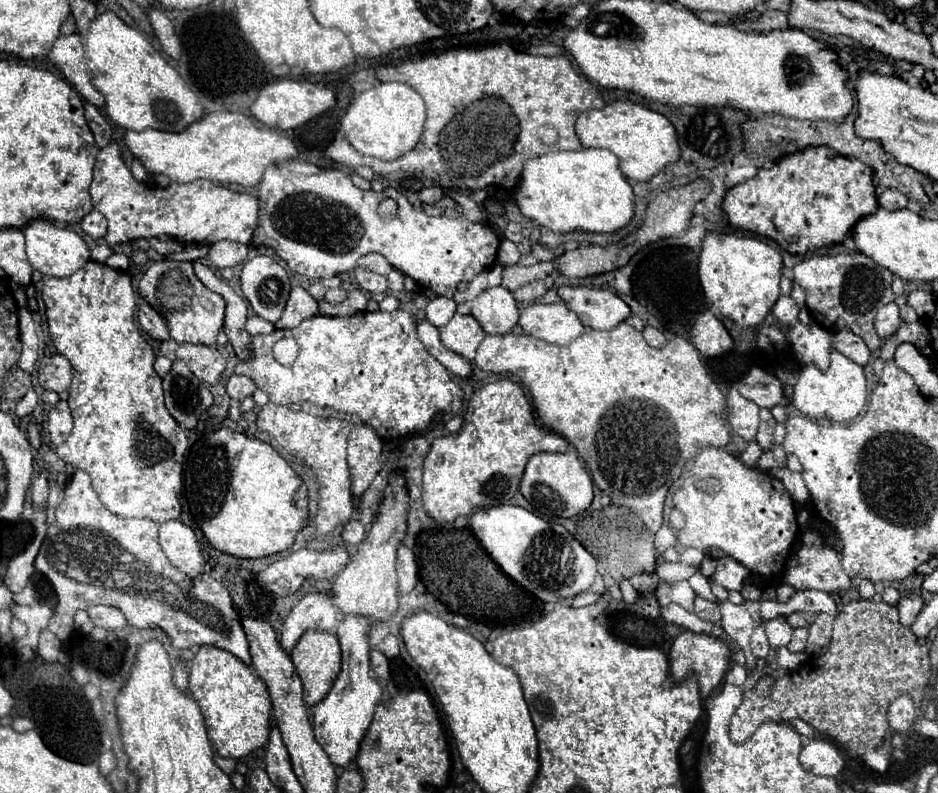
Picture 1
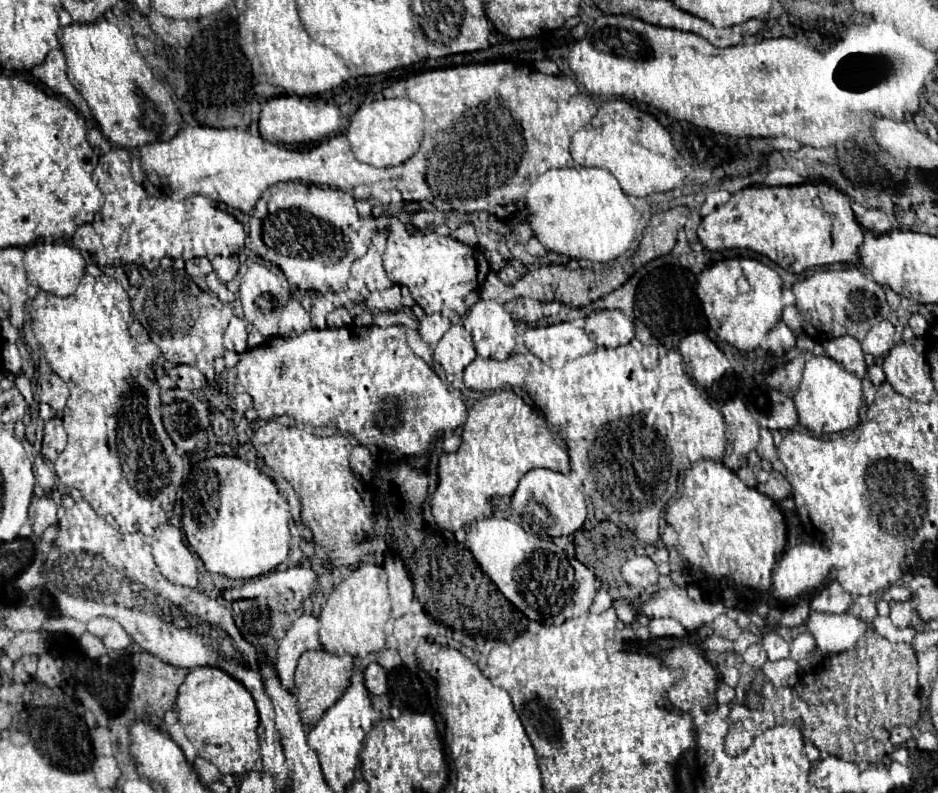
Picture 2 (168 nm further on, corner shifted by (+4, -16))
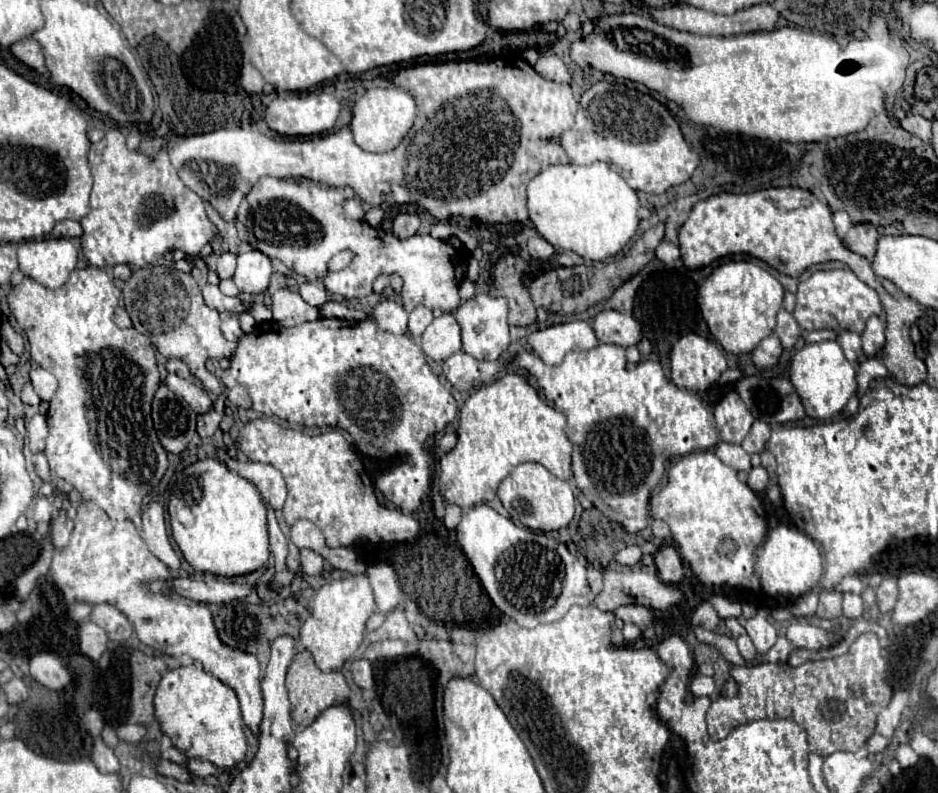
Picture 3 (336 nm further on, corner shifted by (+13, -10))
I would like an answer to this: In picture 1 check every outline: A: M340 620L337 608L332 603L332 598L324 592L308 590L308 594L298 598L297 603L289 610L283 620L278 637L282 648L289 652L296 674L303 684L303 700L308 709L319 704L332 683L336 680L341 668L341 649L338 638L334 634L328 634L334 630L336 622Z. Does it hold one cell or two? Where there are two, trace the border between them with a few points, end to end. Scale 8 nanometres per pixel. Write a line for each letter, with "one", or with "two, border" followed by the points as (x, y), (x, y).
A: two, border (327, 632), (308, 628), (297, 639), (289, 653)

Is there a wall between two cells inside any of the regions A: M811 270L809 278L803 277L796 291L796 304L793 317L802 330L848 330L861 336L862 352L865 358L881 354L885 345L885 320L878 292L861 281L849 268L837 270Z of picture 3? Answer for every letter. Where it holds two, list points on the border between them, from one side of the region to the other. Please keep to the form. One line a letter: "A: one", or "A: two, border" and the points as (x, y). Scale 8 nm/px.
A: two, border (880, 317), (872, 314), (866, 320), (862, 332), (859, 334)

